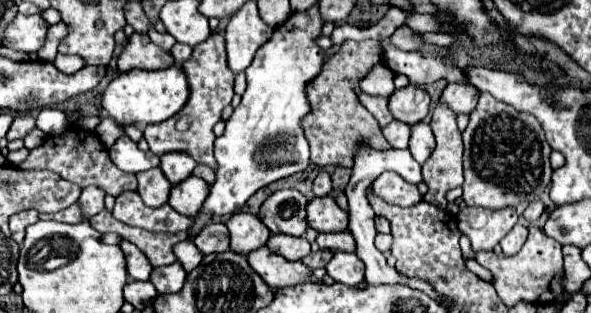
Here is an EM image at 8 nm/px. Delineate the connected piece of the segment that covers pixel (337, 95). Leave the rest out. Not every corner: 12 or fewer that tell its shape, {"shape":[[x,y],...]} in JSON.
{"shape":[[343,41],[307,83],[301,127],[317,167],[389,149],[355,87],[379,41]]}

